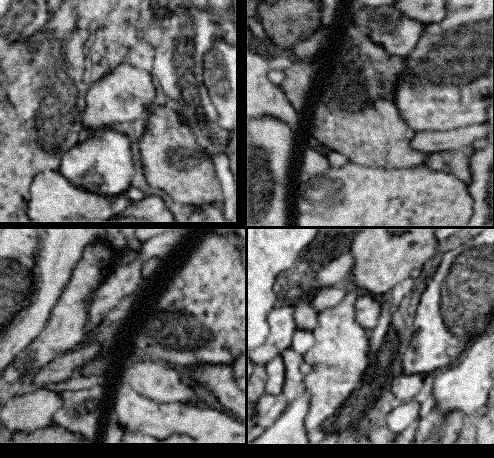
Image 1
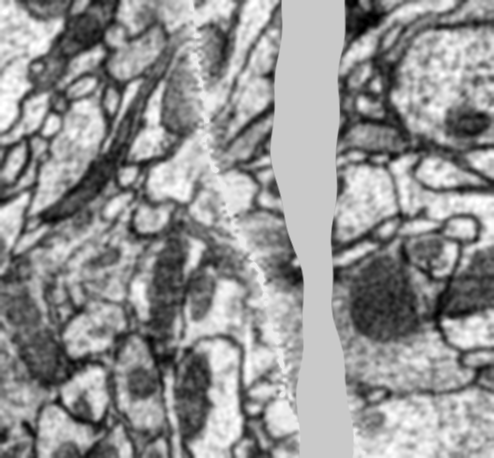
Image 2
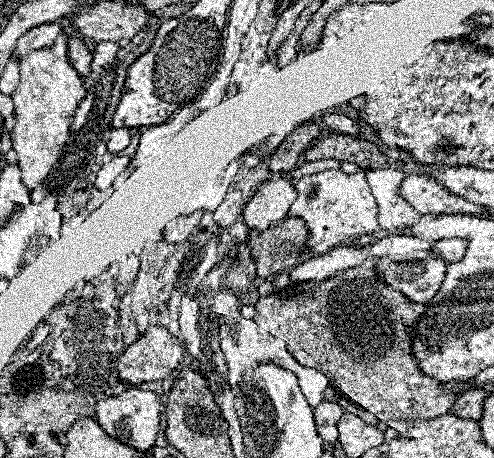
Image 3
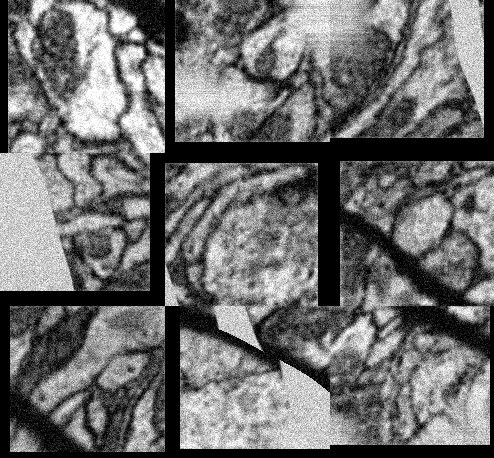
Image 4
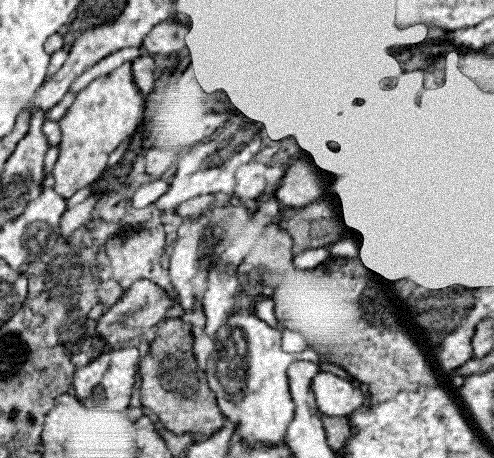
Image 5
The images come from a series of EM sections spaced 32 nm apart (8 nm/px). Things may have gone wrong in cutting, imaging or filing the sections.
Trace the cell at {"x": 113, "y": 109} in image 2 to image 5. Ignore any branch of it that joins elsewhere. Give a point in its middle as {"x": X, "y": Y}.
{"x": 142, "y": 67}

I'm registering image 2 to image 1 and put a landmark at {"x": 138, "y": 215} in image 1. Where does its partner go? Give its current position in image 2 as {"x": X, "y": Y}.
{"x": 109, "y": 444}

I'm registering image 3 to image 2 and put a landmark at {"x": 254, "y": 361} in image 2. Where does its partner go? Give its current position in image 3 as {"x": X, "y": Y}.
{"x": 310, "y": 385}

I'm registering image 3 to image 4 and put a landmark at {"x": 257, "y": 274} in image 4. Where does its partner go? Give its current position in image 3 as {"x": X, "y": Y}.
{"x": 418, "y": 114}

